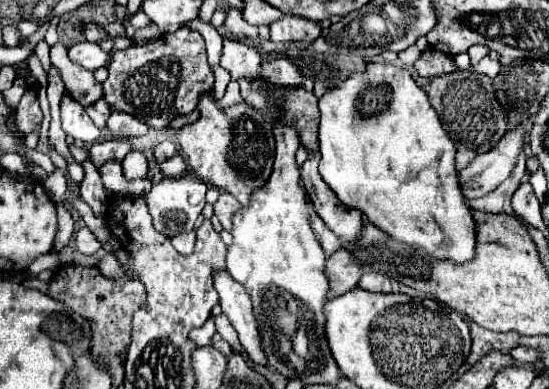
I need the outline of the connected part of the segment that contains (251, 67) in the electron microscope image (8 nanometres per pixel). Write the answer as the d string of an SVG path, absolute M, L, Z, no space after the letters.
M223 39L221 67L225 71L229 71L231 81L257 79L259 63L261 63L261 55L257 53L257 49L251 43Z

